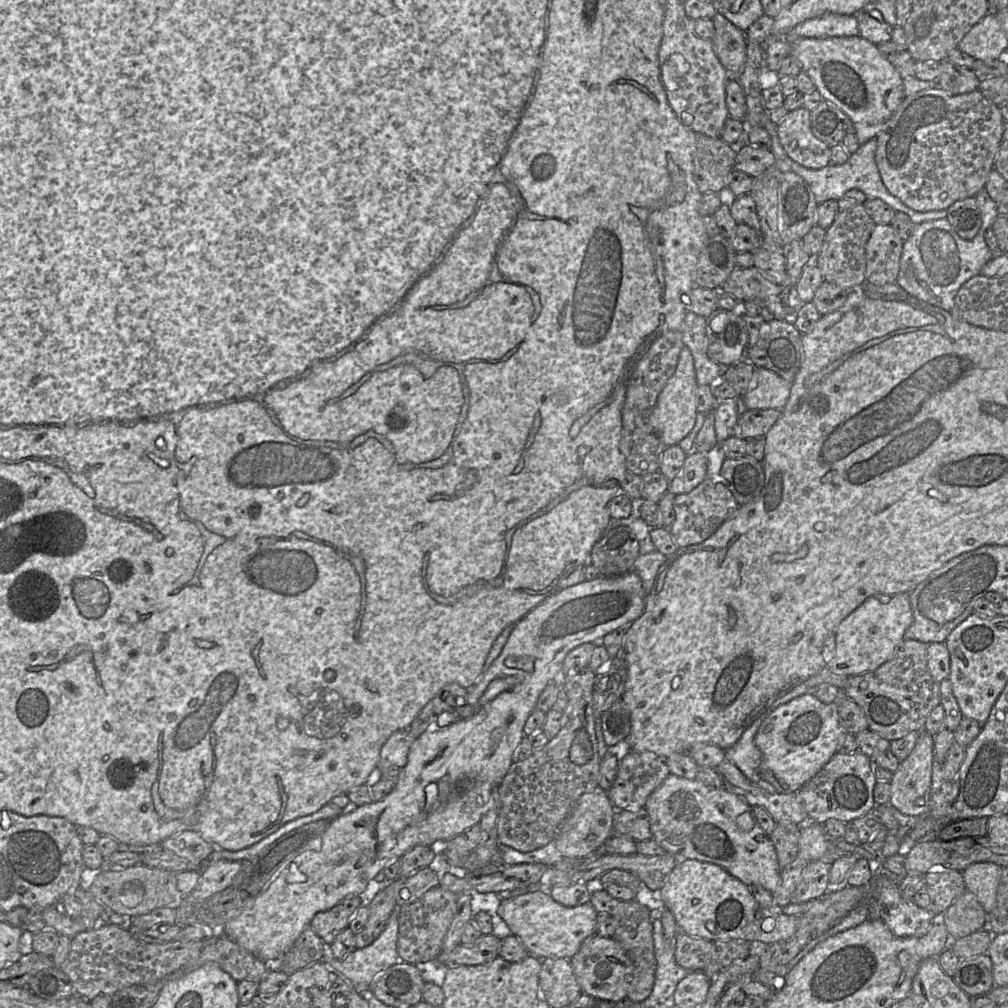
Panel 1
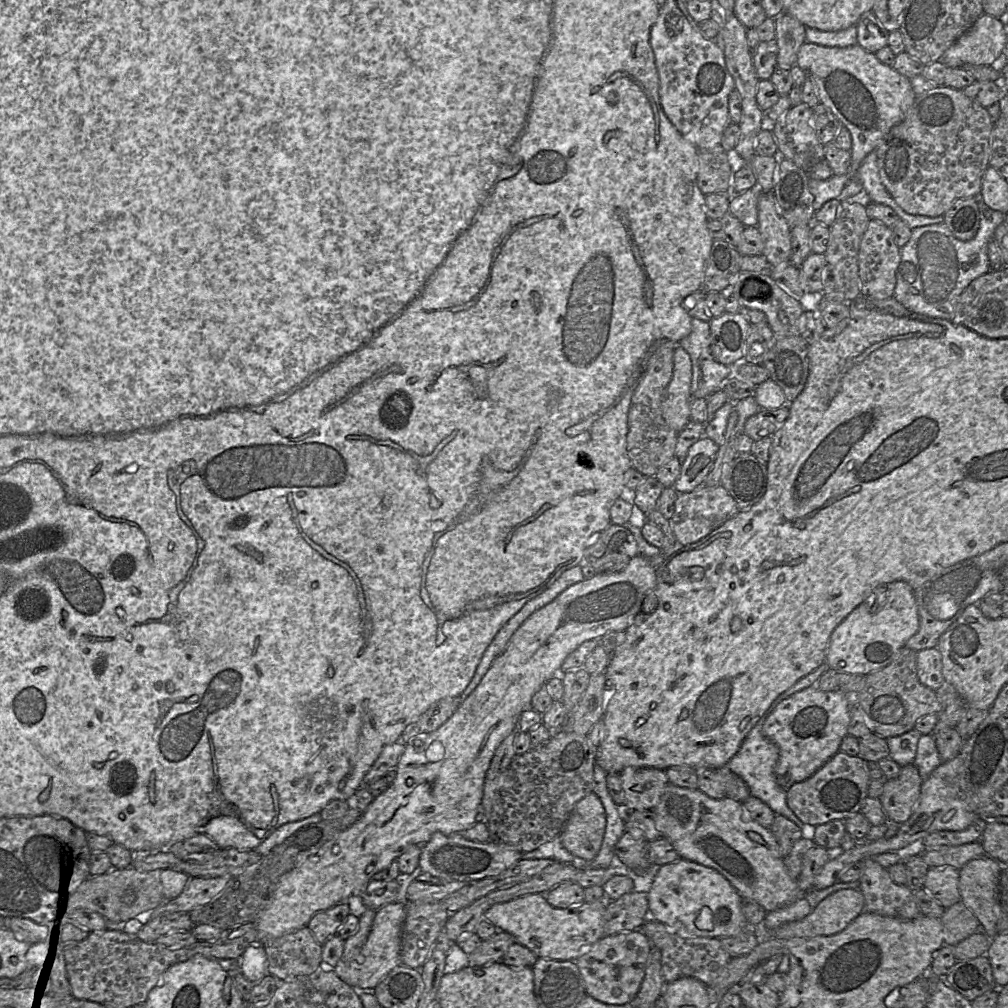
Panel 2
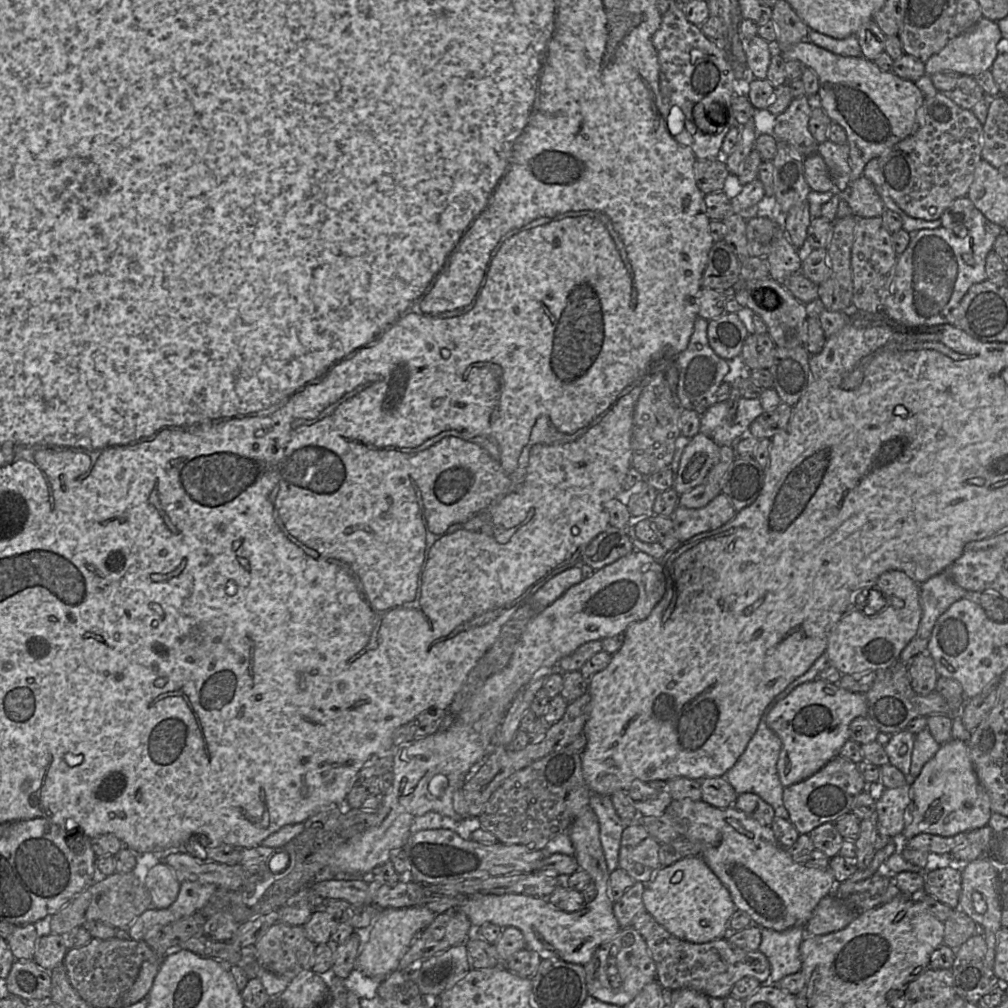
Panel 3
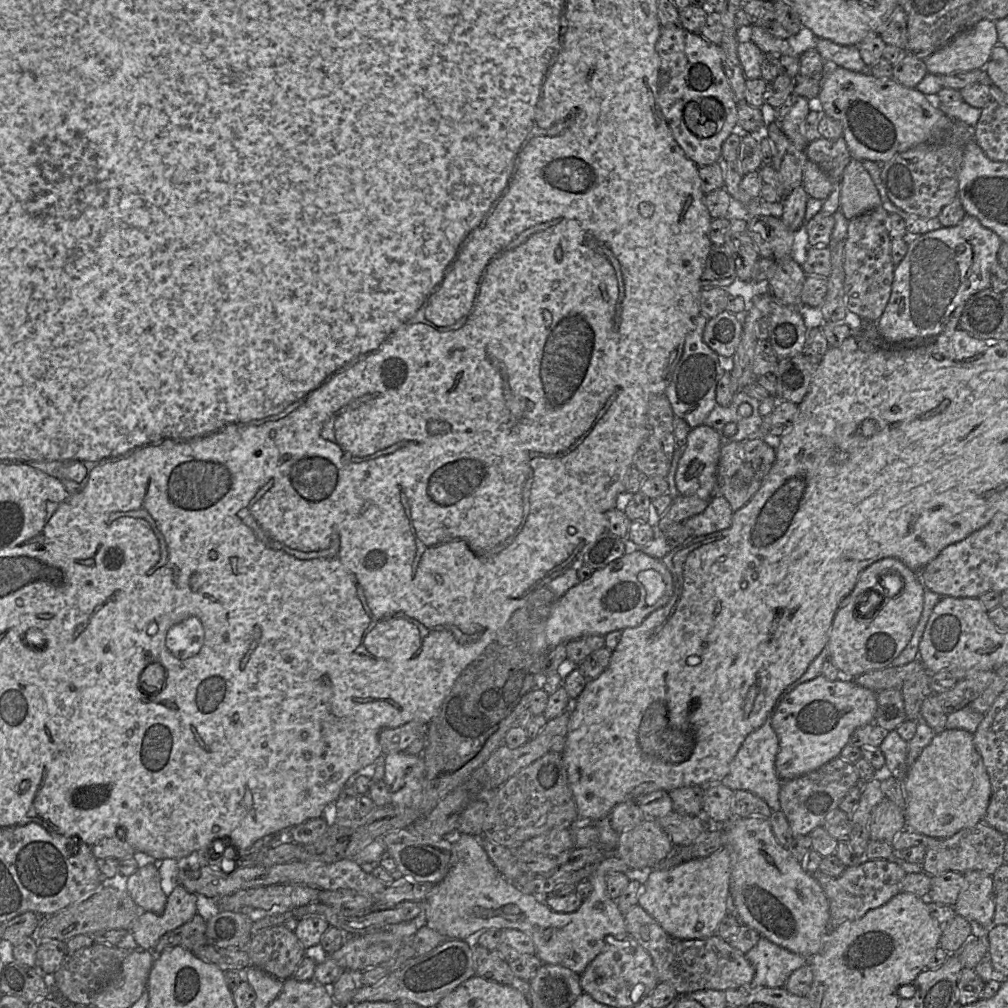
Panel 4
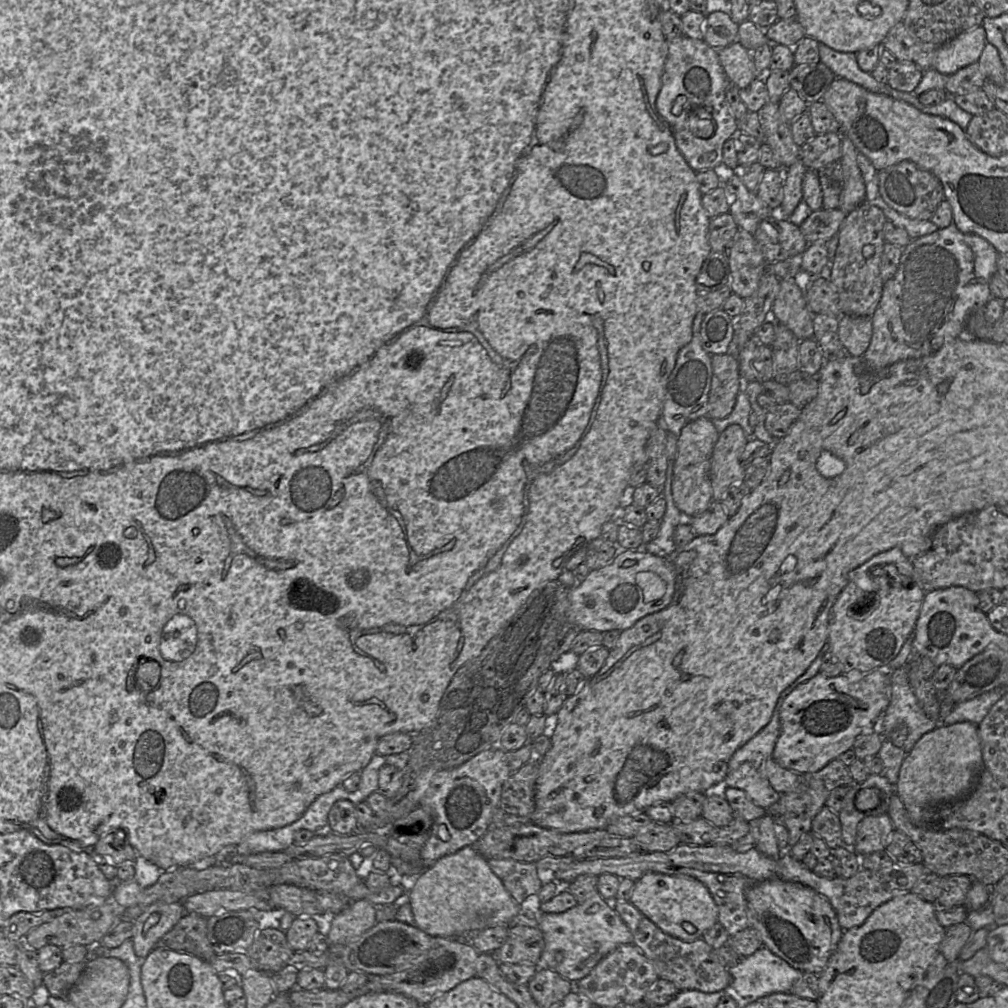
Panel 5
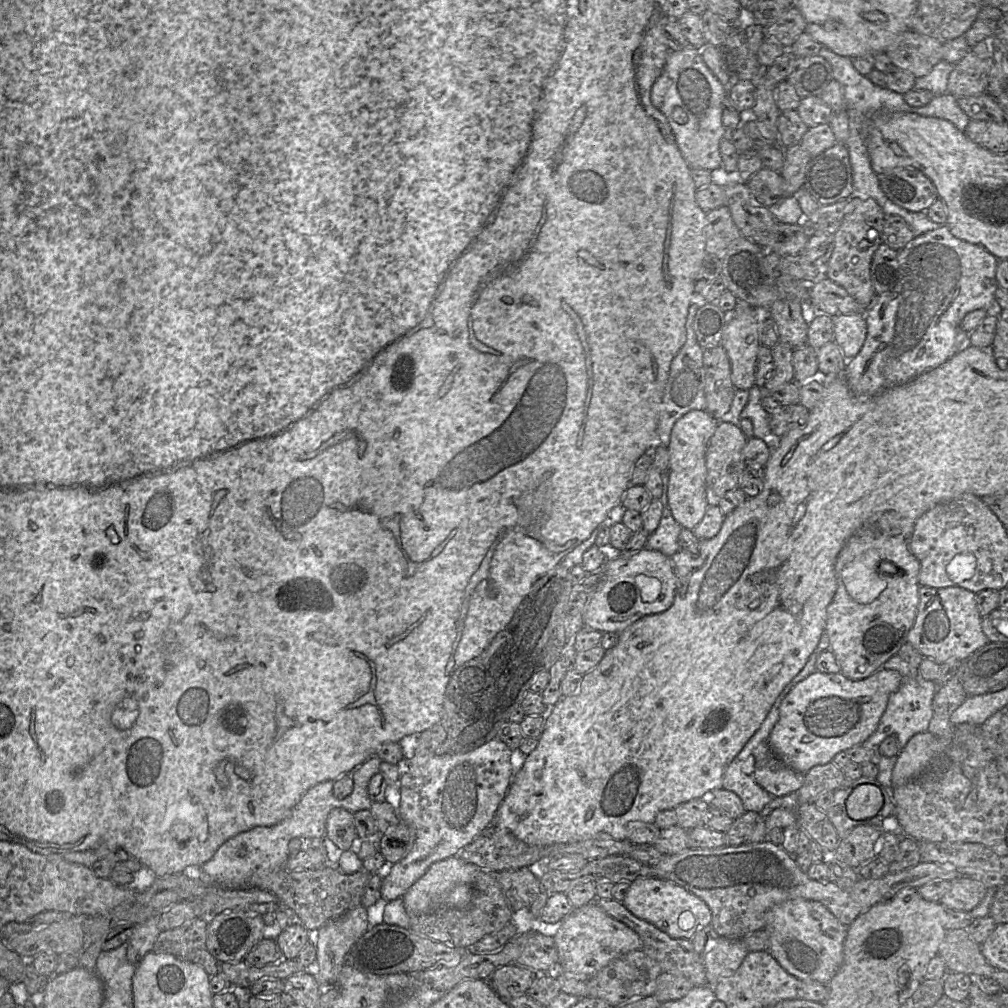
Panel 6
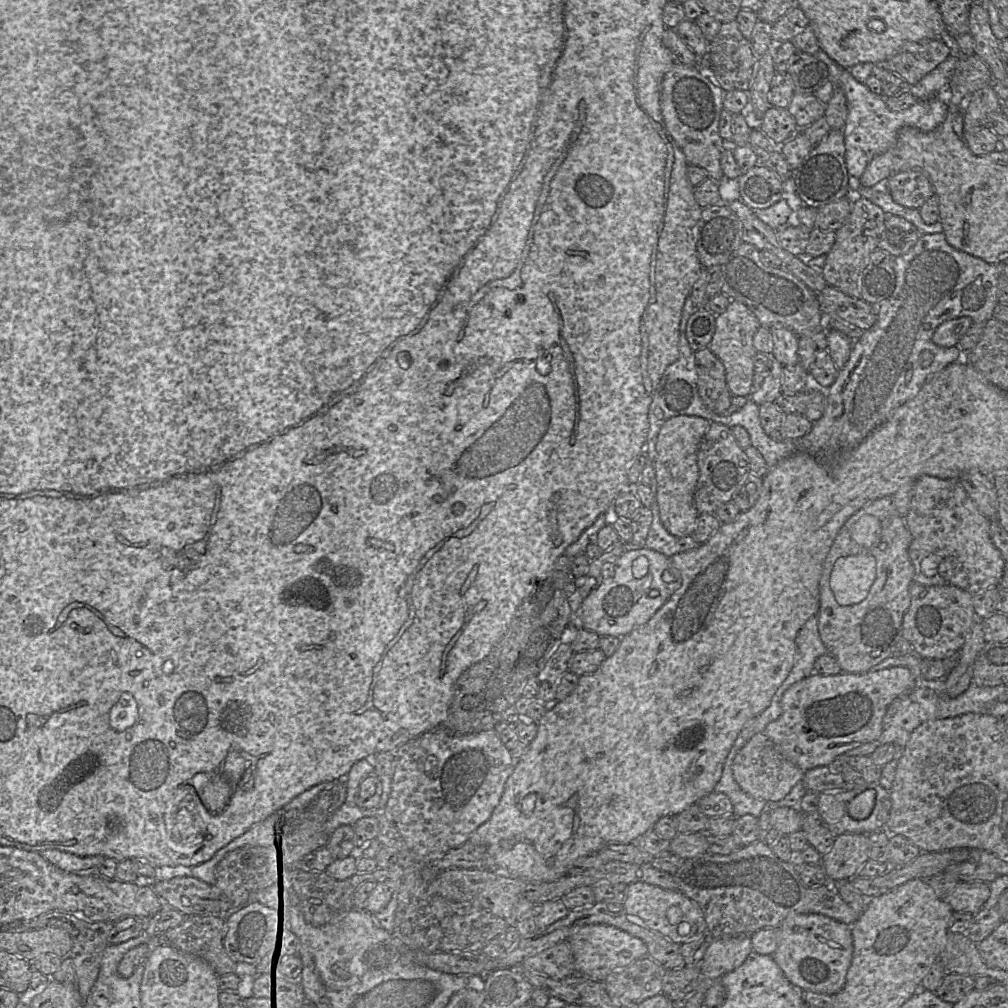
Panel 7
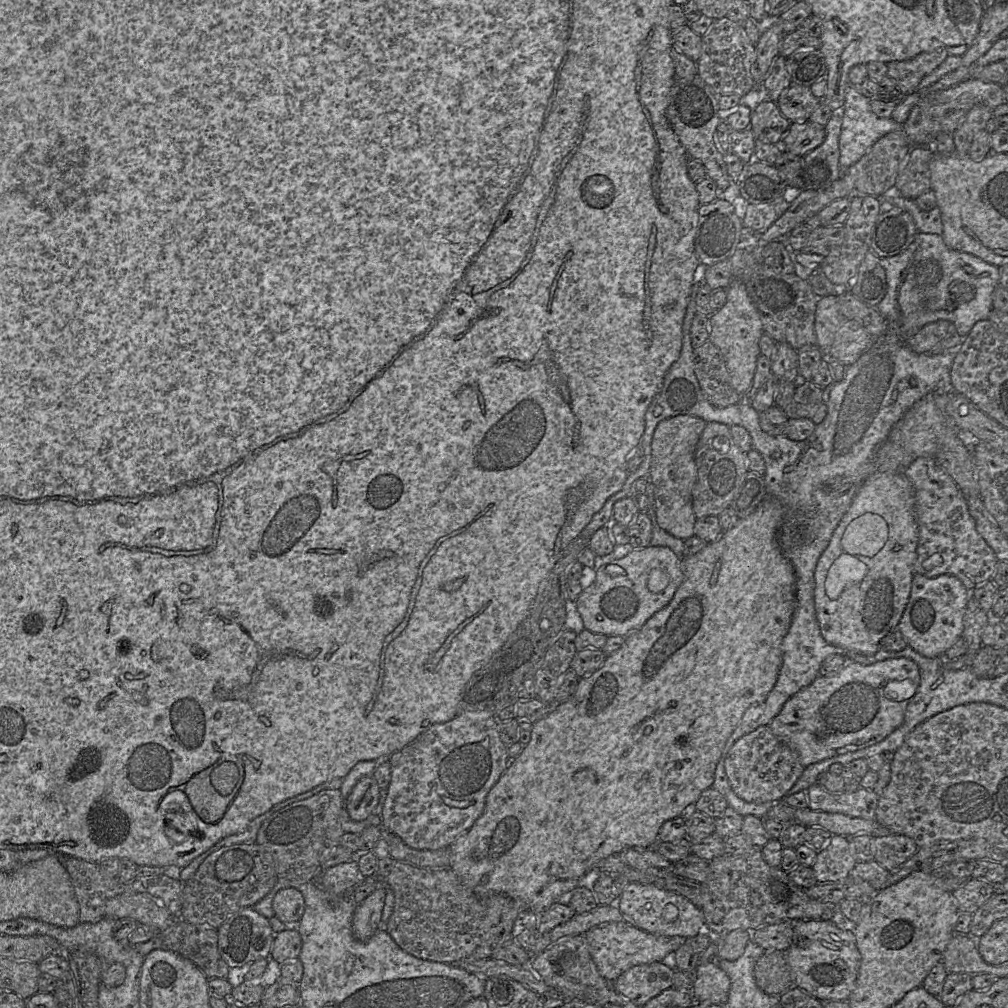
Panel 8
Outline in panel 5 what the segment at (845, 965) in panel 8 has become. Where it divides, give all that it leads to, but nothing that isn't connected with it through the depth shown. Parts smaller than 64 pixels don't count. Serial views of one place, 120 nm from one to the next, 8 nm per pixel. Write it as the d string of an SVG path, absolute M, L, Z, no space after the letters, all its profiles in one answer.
M769 879L751 886L746 892L746 900L749 925L759 933L763 946L799 971L819 975L824 970L844 931L826 897L799 883Z

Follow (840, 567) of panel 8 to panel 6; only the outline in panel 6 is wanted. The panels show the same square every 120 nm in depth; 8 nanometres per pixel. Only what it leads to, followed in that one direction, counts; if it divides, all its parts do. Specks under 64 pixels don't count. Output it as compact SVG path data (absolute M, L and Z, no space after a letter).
M868 549L848 563L840 574L850 597L859 604L869 604L888 585L889 575L878 569L882 561L878 551Z

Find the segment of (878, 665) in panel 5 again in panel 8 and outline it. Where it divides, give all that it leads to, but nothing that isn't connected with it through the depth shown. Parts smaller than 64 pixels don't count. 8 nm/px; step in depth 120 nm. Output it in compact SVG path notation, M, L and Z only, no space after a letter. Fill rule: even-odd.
M874 473L869 476L857 491L852 503L841 518L833 531L828 546L821 554L815 574L814 601L816 619L818 621L823 638L834 646L845 652L856 652L863 655L874 655L883 647L883 639L897 630L899 621L908 603L911 585L914 576L914 565L917 560L918 545L918 524L914 513L914 489L911 482L904 473ZM864 513L875 513L880 515L888 526L888 539L883 548L873 557L855 556L867 566L867 573L864 578L856 583L848 585L837 599L827 596L825 581L827 572L833 562L843 553L841 538L845 528L854 519Z

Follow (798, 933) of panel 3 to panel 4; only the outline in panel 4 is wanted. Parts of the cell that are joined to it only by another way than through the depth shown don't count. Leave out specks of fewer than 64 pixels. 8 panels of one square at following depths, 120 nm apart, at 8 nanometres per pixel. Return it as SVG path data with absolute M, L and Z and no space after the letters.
M765 937L747 953L746 959L755 969L751 991L759 988L782 988L789 976L808 963L805 957L793 953Z

